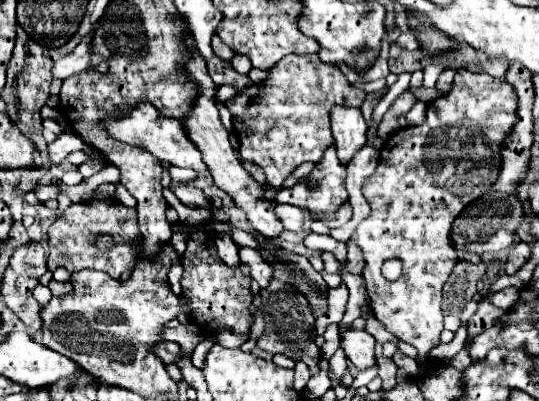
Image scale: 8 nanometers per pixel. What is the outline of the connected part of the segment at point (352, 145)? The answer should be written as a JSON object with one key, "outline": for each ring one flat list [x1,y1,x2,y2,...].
{"outline":[[336,106,332,108,332,134,334,134,334,146,338,152,338,158,342,166,348,166,354,154,364,148,366,144,366,130,368,124,362,118,362,112,358,108,344,108]]}

